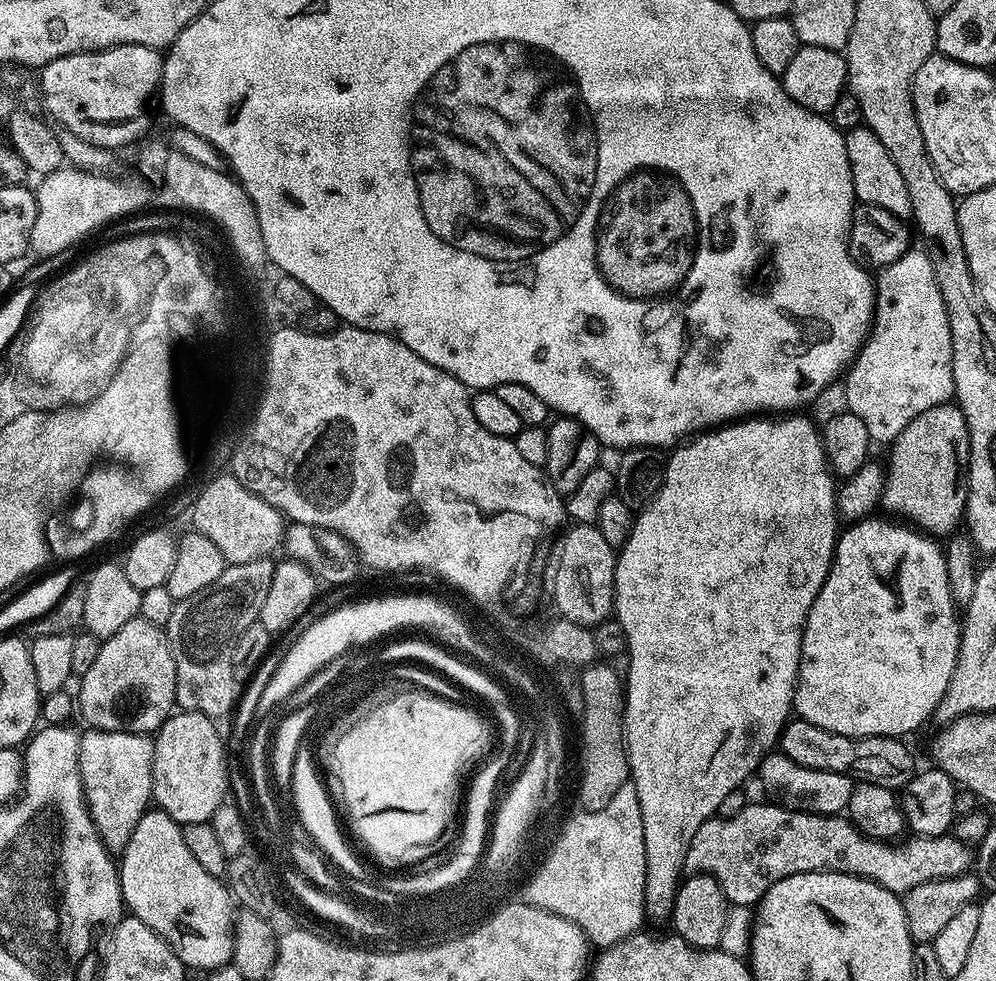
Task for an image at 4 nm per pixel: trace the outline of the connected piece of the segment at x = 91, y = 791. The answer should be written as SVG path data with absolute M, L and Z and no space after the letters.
M88 730L80 738L80 777L84 787L84 800L88 803L88 813L92 815L94 826L102 838L102 842L107 846L109 852L113 854L123 853L124 848L130 842L130 834L134 834L134 826L144 817L144 813L149 811L152 799L152 759L154 758L154 740L151 735L141 734L138 732L97 732Z

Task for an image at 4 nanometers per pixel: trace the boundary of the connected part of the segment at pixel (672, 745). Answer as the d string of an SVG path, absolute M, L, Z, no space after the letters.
M788 414L783 418L741 418L681 443L671 455L666 460L662 486L643 505L645 508L641 512L639 509L624 547L619 549L614 601L614 618L622 626L628 643L624 747L628 749L630 783L638 790L642 836L646 842L644 910L651 919L653 916L664 921L672 915L674 898L686 872L686 850L690 842L694 842L698 826L717 815L726 794L741 787L745 783L743 780L759 769L762 758L777 747L780 733L793 715L792 699L796 693L796 676L800 672L800 633L810 614L810 606L814 606L814 598L818 598L832 568L832 553L838 539L834 476L824 454L821 429L817 425L815 428L804 414Z

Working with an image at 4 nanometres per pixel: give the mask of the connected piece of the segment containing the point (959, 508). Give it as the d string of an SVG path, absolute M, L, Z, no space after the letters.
M949 402L942 406L934 406L930 410L925 410L924 413L918 414L918 418L914 418L914 422L910 422L906 426L906 430L902 430L902 434L898 434L898 438L892 441L890 451L892 453L889 454L888 460L886 459L886 471L884 474L883 507L885 509L888 507L893 512L893 514L891 513L893 517L903 518L905 521L915 525L917 529L923 530L933 537L940 538L943 532L948 532L947 534L955 533L957 531L956 523L959 520L961 523L965 519L966 509L968 507L968 427L966 426L966 418L962 414L960 407L955 403Z

